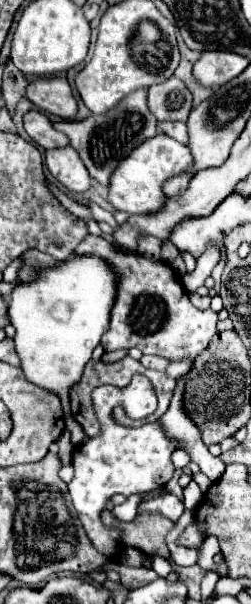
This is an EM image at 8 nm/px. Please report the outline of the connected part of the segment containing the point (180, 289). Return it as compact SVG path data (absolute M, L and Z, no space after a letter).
M86 237L74 253L94 253L104 257L120 273L120 289L110 317L110 329L102 337L104 351L138 347L142 353L162 355L170 361L194 361L216 335L216 313L212 309L200 311L190 303L188 291L168 263L146 259L140 253L120 251L102 237Z

